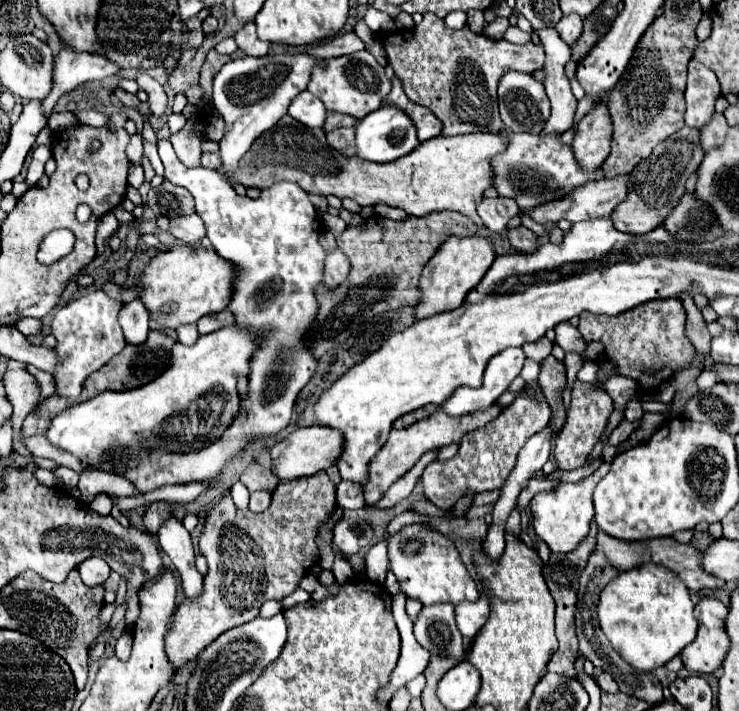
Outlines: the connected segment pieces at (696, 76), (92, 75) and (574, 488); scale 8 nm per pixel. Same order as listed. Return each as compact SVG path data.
M691 59L689 79L685 89L685 125L691 129L701 129L707 119L715 113L715 101L719 97L719 81L715 73L703 63Z
M63 47L53 71L53 91L43 101L43 115L51 117L51 109L63 93L73 91L77 85L91 81L91 79L105 79L117 75L121 71L119 65L111 63L105 57L91 55L91 53L75 53L69 47Z
M603 463L593 475L577 481L577 483L559 483L553 491L537 493L531 503L531 517L533 517L533 529L541 541L547 543L547 547L553 553L569 553L573 551L581 539L589 531L589 523L593 519L593 489L597 483L607 475L611 463Z

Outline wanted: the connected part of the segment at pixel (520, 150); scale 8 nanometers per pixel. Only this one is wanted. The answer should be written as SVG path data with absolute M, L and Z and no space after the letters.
M509 133L507 149L491 159L491 171L497 195L513 197L521 209L531 209L531 205L563 199L563 195L569 195L575 187L605 177L601 169L587 175L587 171L579 167L571 145L561 141L561 135L541 137L531 133Z

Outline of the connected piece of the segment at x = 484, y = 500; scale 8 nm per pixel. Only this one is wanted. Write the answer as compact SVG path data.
M497 489L497 491L477 493L477 495L473 497L473 501L471 501L471 507L473 507L473 505L491 505L491 503L497 501L497 497L499 497L499 489Z

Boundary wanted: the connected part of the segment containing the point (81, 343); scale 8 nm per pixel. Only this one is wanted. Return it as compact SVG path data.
M97 287L89 289L87 293L69 301L65 307L57 309L57 315L51 325L51 331L57 339L57 353L61 357L61 363L53 373L57 395L79 399L83 381L125 347L125 337L117 321L119 309L121 303L117 303Z

